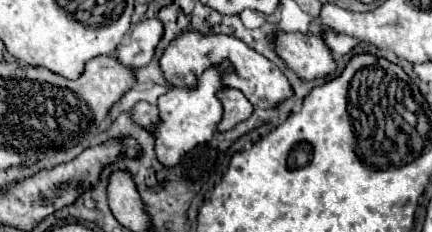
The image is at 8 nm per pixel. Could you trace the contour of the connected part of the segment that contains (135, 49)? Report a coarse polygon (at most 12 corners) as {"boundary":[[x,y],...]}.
{"boundary":[[146,19],[134,25],[128,45],[116,59],[138,71],[154,57],[162,23]]}

